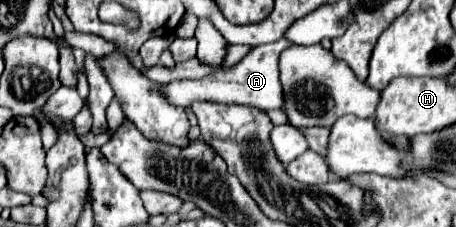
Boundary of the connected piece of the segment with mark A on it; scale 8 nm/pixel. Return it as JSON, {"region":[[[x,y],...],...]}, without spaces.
{"region":[[[278,39],[274,43],[256,45],[248,51],[246,57],[242,57],[232,67],[220,67],[214,69],[210,75],[202,79],[182,79],[182,81],[170,81],[160,87],[160,93],[178,107],[190,107],[194,101],[214,101],[214,103],[238,103],[238,105],[252,105],[258,109],[282,109],[282,85],[278,81],[278,55],[290,47],[288,41]]]}

